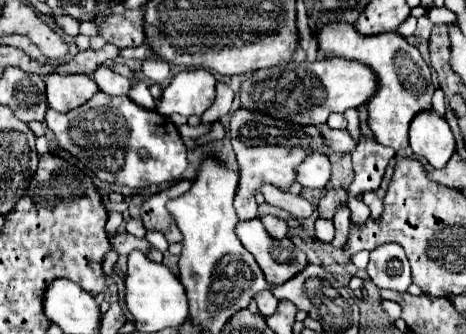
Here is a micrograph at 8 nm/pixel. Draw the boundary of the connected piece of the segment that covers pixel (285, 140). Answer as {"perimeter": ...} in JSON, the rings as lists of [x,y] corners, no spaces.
{"perimeter":[[[238,108],[230,116],[230,136],[232,148],[236,152],[240,164],[240,184],[234,198],[234,208],[240,220],[250,220],[256,216],[254,192],[262,188],[262,184],[274,184],[280,190],[288,190],[294,184],[294,168],[312,152],[326,152],[328,148],[322,144],[322,136],[316,126],[300,126],[292,122],[284,122],[278,118],[270,118],[262,112],[252,112],[246,108]]]}

